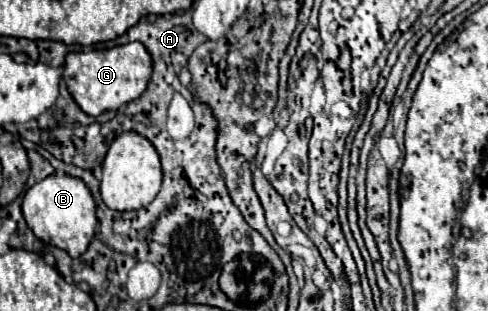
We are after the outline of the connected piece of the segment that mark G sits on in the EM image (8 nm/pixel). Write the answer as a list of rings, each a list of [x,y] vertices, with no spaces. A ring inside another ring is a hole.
[[[141,43],[117,45],[105,51],[89,51],[89,53],[69,53],[63,65],[63,79],[75,103],[87,115],[101,115],[105,111],[115,111],[121,105],[137,99],[151,77],[151,55]]]

